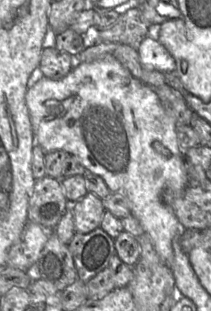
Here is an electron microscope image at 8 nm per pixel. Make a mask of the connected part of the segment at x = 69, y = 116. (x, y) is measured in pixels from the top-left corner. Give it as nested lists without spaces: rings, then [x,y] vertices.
[[[106,56],[90,62],[76,62],[73,69],[59,80],[39,79],[28,88],[25,101],[36,144],[46,153],[68,152],[90,173],[100,176],[110,192],[123,195],[159,257],[170,268],[174,259],[173,242],[185,229],[165,204],[164,193],[180,196],[188,183],[188,174],[184,152],[177,140],[177,122],[166,111],[155,90],[135,78],[118,60]]]

